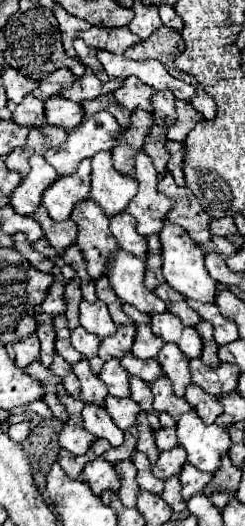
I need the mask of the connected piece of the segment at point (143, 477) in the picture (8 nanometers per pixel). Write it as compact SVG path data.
M135 450L133 456L131 456L131 462L133 462L135 468L137 468L139 488L141 488L141 490L147 490L147 492L153 492L153 494L161 494L163 482L153 476L153 472L151 472L151 462L147 460L147 456L143 456L143 452L137 452L137 450Z

